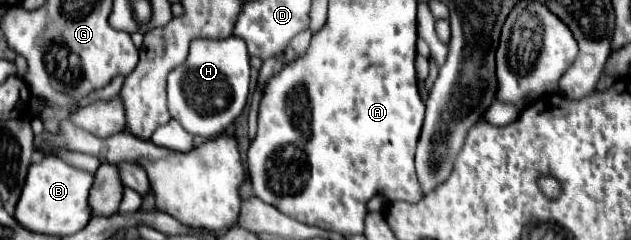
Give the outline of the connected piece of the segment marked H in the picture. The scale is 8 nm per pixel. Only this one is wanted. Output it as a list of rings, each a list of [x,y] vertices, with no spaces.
[[[237,37],[195,39],[189,57],[167,79],[167,107],[175,121],[193,137],[211,139],[223,133],[241,115],[249,95],[249,55]]]

